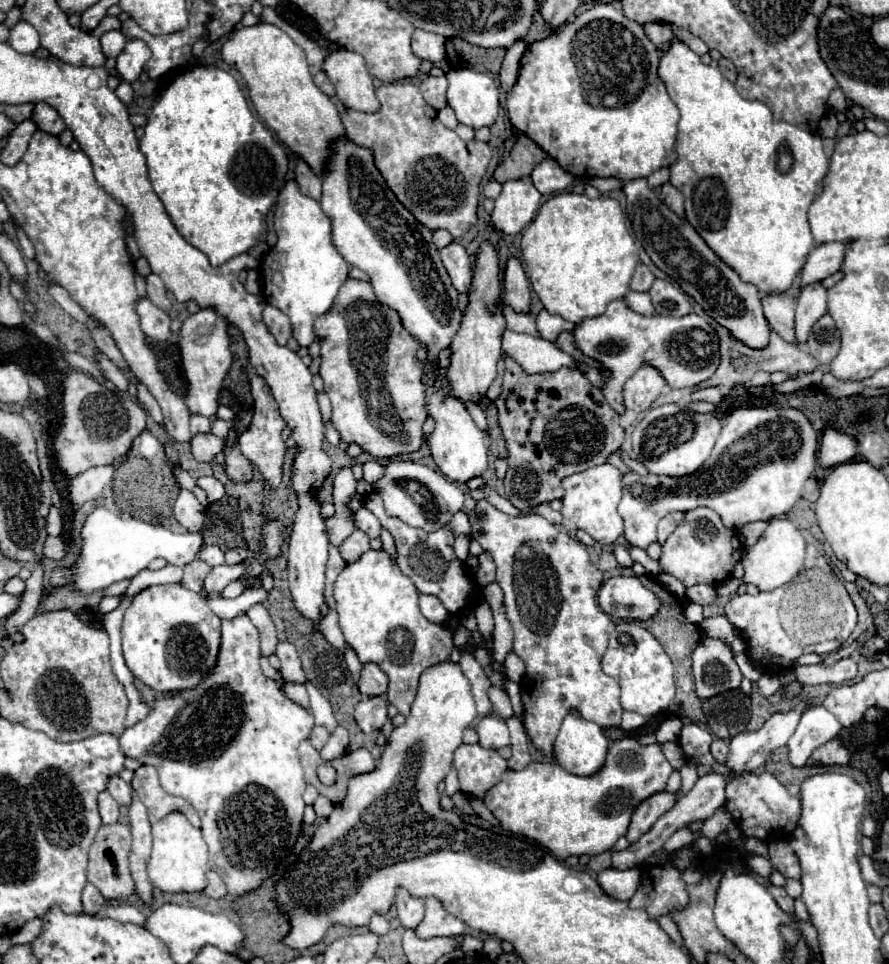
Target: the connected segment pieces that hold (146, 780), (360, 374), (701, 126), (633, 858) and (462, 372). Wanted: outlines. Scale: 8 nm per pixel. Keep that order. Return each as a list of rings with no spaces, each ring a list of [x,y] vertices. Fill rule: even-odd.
[[[142,765],[140,769],[134,771],[134,779],[132,779],[132,789],[138,793],[140,801],[146,805],[148,809],[148,815],[150,815],[150,821],[160,821],[162,817],[166,817],[168,813],[174,813],[174,811],[180,811],[188,817],[188,821],[194,825],[194,827],[200,827],[200,817],[198,813],[194,811],[194,807],[182,799],[182,797],[174,797],[174,795],[168,795],[160,783],[158,783],[158,773],[154,767],[150,765]]]
[[[348,277],[334,301],[330,313],[324,315],[324,335],[318,335],[318,319],[314,323],[316,339],[320,341],[320,377],[332,403],[332,425],[344,443],[358,443],[362,451],[374,457],[392,457],[418,451],[424,443],[422,423],[428,413],[424,407],[424,385],[420,381],[422,361],[416,361],[420,343],[402,327],[394,309],[380,305],[374,297],[372,285]]]
[[[678,37],[672,39],[670,49],[662,55],[660,67],[658,67],[658,75],[664,81],[670,99],[674,101],[674,105],[680,111],[678,137],[676,137],[678,159],[676,159],[676,163],[670,165],[670,183],[674,187],[678,187],[682,191],[684,199],[686,199],[686,219],[700,233],[700,237],[704,237],[704,241],[708,241],[708,245],[712,245],[712,251],[722,261],[728,261],[728,265],[732,265],[732,269],[736,269],[736,273],[740,275],[742,281],[748,281],[748,283],[756,285],[760,293],[782,293],[782,291],[788,291],[790,285],[794,283],[794,279],[798,277],[800,269],[804,267],[804,261],[806,261],[810,249],[814,247],[814,239],[810,235],[810,225],[808,225],[806,211],[808,211],[812,199],[818,195],[820,181],[824,179],[824,175],[828,171],[828,157],[826,157],[826,153],[822,149],[822,139],[816,133],[808,133],[808,131],[804,131],[804,129],[800,129],[796,125],[790,125],[786,121],[774,121],[772,119],[772,111],[762,101],[748,101],[748,99],[740,97],[738,91],[734,89],[734,85],[720,73],[718,67],[700,63],[700,57],[688,45],[684,45]]]
[[[708,773],[708,775],[700,777],[700,779],[696,781],[696,785],[692,787],[692,791],[690,791],[688,795],[682,795],[682,797],[678,799],[678,803],[676,803],[668,813],[664,813],[664,815],[654,823],[654,827],[652,827],[648,833],[644,833],[644,835],[642,835],[636,843],[632,843],[628,849],[614,853],[614,857],[612,857],[614,867],[616,867],[616,869],[632,869],[632,867],[638,867],[648,855],[652,855],[654,851],[658,851],[658,849],[666,843],[666,839],[672,837],[680,827],[686,827],[688,823],[692,823],[692,821],[696,821],[696,819],[702,819],[702,821],[704,821],[704,819],[712,817],[714,811],[724,805],[724,799],[726,799],[726,797],[724,797],[724,789],[726,789],[726,785],[728,785],[728,777],[718,775],[718,773]]]
[[[484,241],[476,251],[476,263],[472,271],[472,285],[468,291],[468,305],[462,317],[462,325],[450,343],[452,357],[448,367],[448,381],[452,393],[462,401],[478,401],[486,395],[488,387],[496,379],[496,363],[502,357],[500,337],[506,329],[506,317],[502,313],[502,291],[498,281],[498,257],[496,247],[490,241]]]

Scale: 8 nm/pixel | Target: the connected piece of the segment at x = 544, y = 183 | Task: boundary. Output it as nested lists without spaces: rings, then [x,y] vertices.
[[[552,159],[552,167],[548,169],[534,169],[532,171],[532,183],[536,185],[536,189],[542,195],[554,195],[560,193],[564,189],[568,189],[572,185],[574,177],[570,173],[566,173],[554,159]]]

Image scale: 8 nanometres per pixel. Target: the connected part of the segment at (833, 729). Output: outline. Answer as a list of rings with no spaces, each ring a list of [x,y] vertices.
[[[822,705],[818,707],[810,707],[796,731],[792,733],[790,741],[788,741],[788,757],[790,757],[790,765],[792,767],[804,767],[806,759],[824,743],[828,743],[830,739],[834,739],[840,731],[840,723],[836,721],[836,717],[826,711]]]

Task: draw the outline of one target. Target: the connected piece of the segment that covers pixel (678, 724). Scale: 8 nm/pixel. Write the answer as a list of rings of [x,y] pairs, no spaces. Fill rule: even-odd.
[[[670,717],[666,719],[658,731],[656,731],[656,739],[660,745],[664,745],[666,741],[678,741],[678,735],[680,735],[680,729],[682,729],[682,721],[678,717]]]

